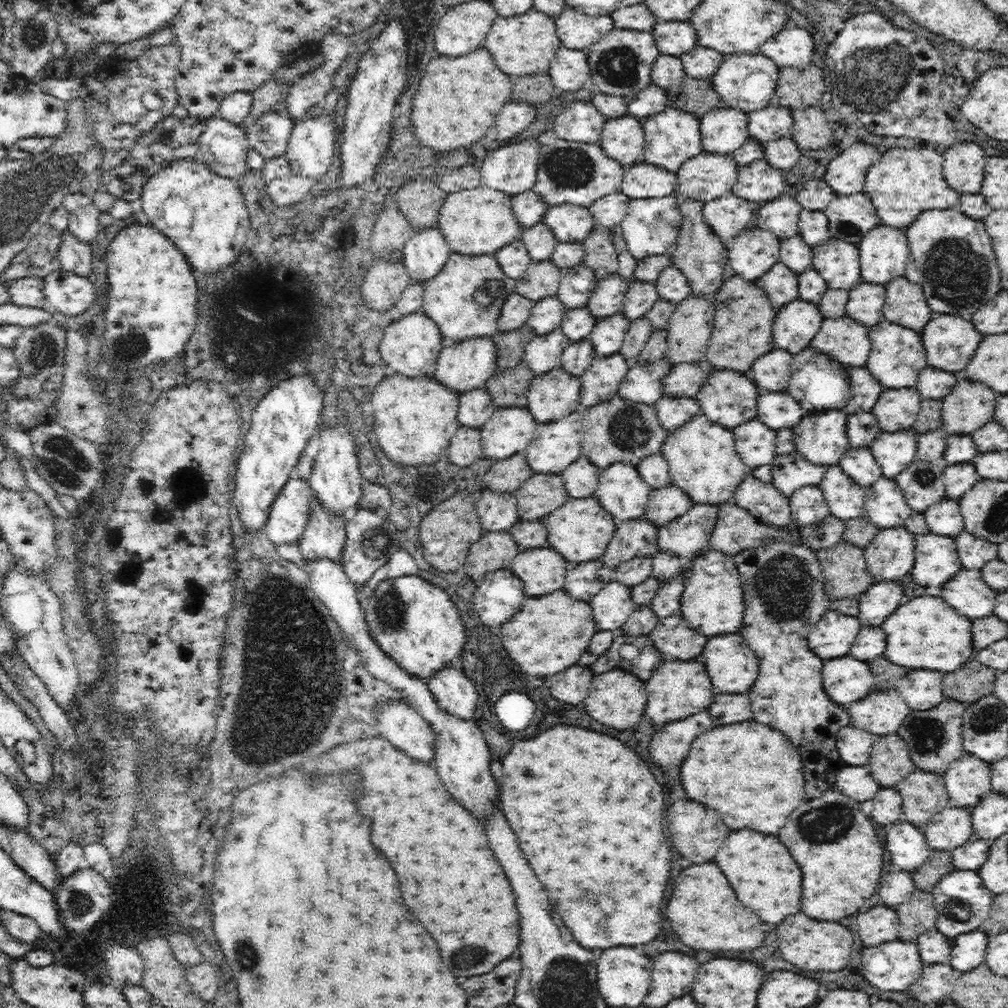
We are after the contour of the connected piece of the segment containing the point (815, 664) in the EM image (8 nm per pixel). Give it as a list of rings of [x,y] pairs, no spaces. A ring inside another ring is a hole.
[[[766,536],[762,544],[746,548],[744,551],[732,556],[738,569],[743,588],[743,597],[746,600],[744,622],[742,622],[742,636],[748,640],[751,649],[756,652],[760,660],[760,670],[756,682],[750,688],[752,700],[752,714],[756,722],[770,724],[770,728],[780,730],[788,740],[794,740],[800,754],[804,756],[804,778],[806,778],[806,796],[818,798],[826,792],[836,788],[837,772],[847,764],[840,758],[835,742],[838,730],[848,726],[851,716],[848,710],[838,707],[830,701],[828,695],[822,690],[822,662],[808,646],[808,630],[814,626],[829,610],[832,598],[826,594],[823,584],[822,569],[815,556],[815,551],[805,549],[802,544],[790,542],[783,537]]]

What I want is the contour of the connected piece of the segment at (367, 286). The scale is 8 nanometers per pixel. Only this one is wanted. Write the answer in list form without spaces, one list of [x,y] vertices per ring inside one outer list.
[[[374,262],[359,288],[360,296],[371,311],[389,313],[412,282],[403,263]]]

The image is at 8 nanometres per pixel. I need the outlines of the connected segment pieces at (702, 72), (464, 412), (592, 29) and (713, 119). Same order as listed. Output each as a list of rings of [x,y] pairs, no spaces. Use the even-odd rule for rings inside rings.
[[[696,44],[678,58],[682,61],[685,75],[697,79],[708,79],[714,77],[718,71],[723,56],[723,54],[718,54],[716,50],[710,50]]]
[[[485,388],[460,393],[457,421],[460,427],[480,429],[495,410],[492,397]]]
[[[565,7],[555,20],[561,46],[588,52],[594,43],[613,29],[610,15],[588,15],[583,10]]]
[[[721,106],[699,118],[699,131],[704,152],[732,155],[749,140],[747,114]]]

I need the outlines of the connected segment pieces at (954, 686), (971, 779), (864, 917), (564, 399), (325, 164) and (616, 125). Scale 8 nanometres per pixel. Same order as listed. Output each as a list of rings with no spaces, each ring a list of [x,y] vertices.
[[[968,660],[962,668],[944,676],[943,697],[966,705],[977,702],[993,695],[997,675],[994,669],[982,666],[976,660]]]
[[[962,754],[942,775],[950,806],[971,810],[993,791],[991,763],[976,755]]]
[[[874,906],[872,910],[858,914],[856,926],[860,928],[860,938],[866,946],[878,946],[898,941],[899,922],[895,908]]]
[[[561,367],[534,376],[527,392],[526,408],[536,424],[551,423],[579,410],[580,382],[579,377],[570,376]]]
[[[332,78],[329,92],[327,93],[323,104],[325,115],[316,119],[310,117],[306,118],[304,121],[296,122],[290,131],[285,158],[286,161],[288,161],[291,176],[320,178],[332,164],[335,144],[332,128],[332,114],[334,114],[335,107],[339,102],[340,94],[340,90],[333,87],[333,81]]]
[[[632,116],[610,119],[604,125],[602,151],[625,169],[645,162],[645,144],[644,127]]]

